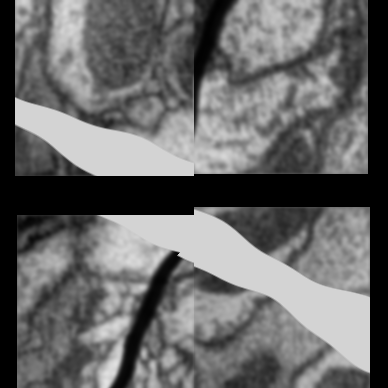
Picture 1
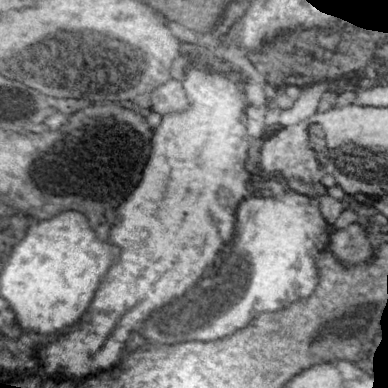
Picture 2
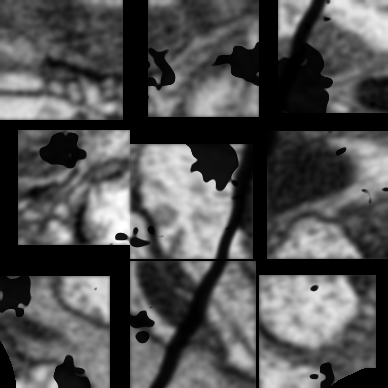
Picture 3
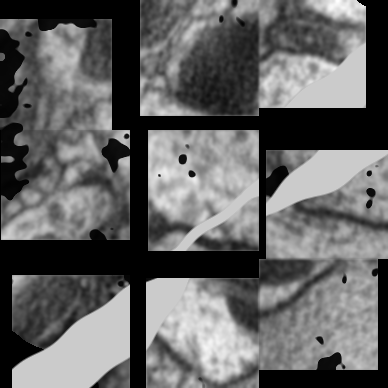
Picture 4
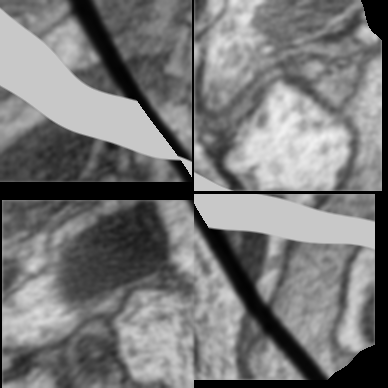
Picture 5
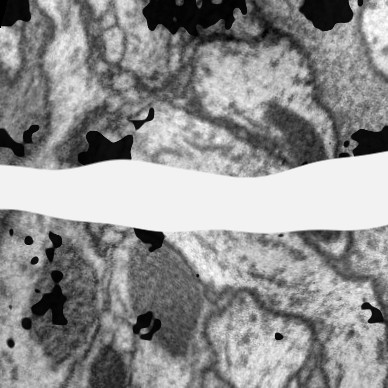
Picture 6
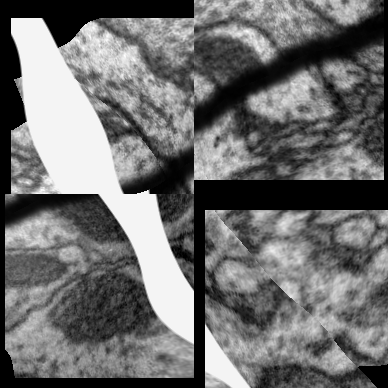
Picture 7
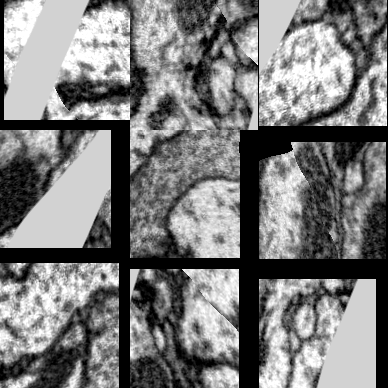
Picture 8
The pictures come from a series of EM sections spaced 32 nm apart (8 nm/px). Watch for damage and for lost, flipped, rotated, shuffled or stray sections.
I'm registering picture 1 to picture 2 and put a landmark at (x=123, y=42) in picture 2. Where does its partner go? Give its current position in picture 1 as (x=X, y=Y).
(x=92, y=67)

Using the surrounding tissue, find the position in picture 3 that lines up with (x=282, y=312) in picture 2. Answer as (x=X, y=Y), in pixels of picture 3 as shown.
(x=99, y=326)

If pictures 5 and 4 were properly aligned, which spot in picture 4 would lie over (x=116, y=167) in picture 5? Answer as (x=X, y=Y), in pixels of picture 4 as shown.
(x=160, y=76)

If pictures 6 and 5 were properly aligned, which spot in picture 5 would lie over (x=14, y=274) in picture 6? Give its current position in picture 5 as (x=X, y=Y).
(x=76, y=38)

